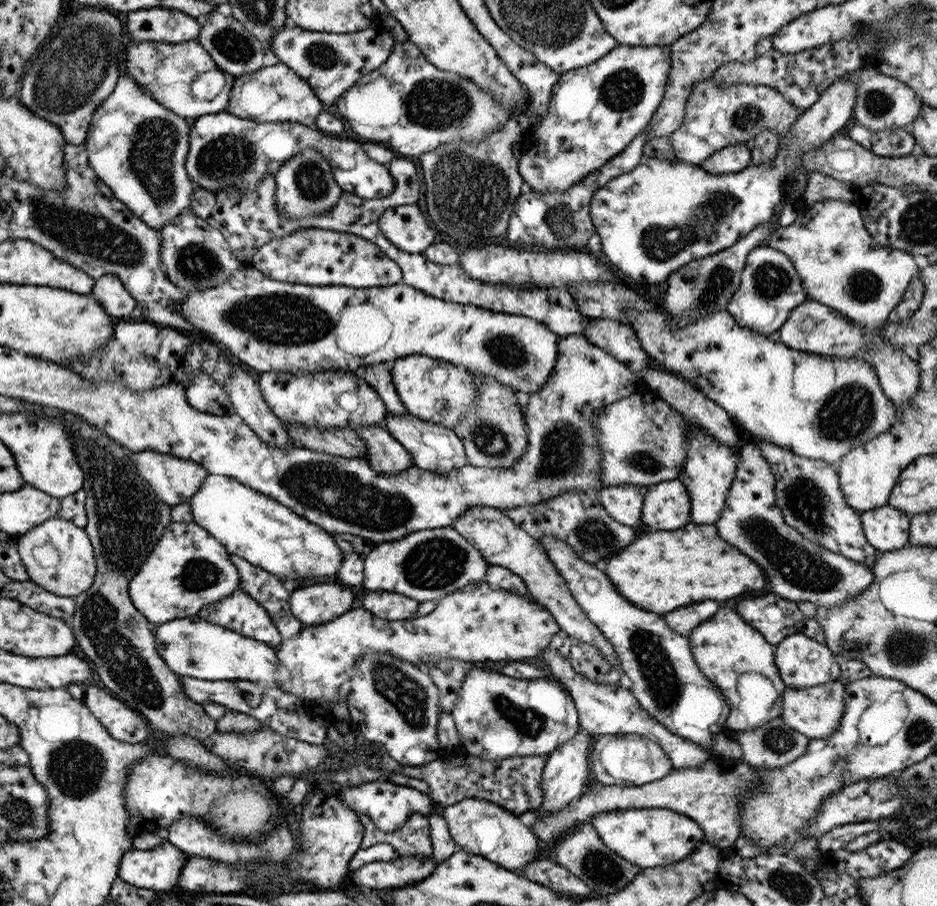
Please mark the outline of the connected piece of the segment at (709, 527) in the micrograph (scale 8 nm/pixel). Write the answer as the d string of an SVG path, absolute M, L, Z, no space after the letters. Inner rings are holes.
M691 522L672 531L650 530L607 558L601 569L627 602L658 615L689 602L719 602L735 598L741 592L759 590L767 583L763 570L759 570L747 556L721 542L715 530L714 524Z

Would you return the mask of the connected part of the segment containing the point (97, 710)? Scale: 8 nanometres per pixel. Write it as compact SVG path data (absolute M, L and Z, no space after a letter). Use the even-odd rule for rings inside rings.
M85 683L79 686L67 684L64 688L73 699L81 701L89 709L115 740L135 744L145 739L151 731L143 716L99 685L95 688Z

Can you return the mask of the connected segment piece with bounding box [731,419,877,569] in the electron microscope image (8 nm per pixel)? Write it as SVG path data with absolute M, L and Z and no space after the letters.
M731 419L738 428L737 446L757 444L761 456L767 460L774 480L775 505L783 513L783 521L797 529L807 540L821 545L831 552L843 555L845 559L873 568L877 550L873 548L861 530L860 514L846 504L839 489L835 466L821 459L797 456L789 449L767 443L763 439L752 438L738 423Z

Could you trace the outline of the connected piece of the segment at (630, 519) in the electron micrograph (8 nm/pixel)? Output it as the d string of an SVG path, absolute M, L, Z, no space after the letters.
M635 484L601 487L598 500L615 522L635 528L641 522L641 506L647 489Z

